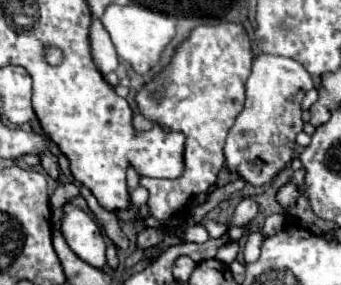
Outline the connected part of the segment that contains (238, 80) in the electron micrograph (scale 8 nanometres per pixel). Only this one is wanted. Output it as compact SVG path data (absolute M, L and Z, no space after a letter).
M219 23L219 25L211 25L211 27L197 27L197 29L193 29L191 37L185 43L181 43L181 47L177 49L173 65L169 69L165 69L165 73L159 75L153 83L149 83L147 87L143 87L137 93L137 97L135 97L137 105L147 119L157 121L157 123L169 127L171 131L181 131L187 137L187 141L185 141L185 171L179 179L165 181L165 179L141 177L141 181L139 181L149 191L147 205L155 219L165 221L165 219L177 217L179 211L189 203L189 199L193 195L207 191L217 181L217 173L225 165L225 155L223 155L225 137L227 137L229 129L233 127L237 115L243 109L245 81L251 75L251 63L253 63L251 43L241 25Z

